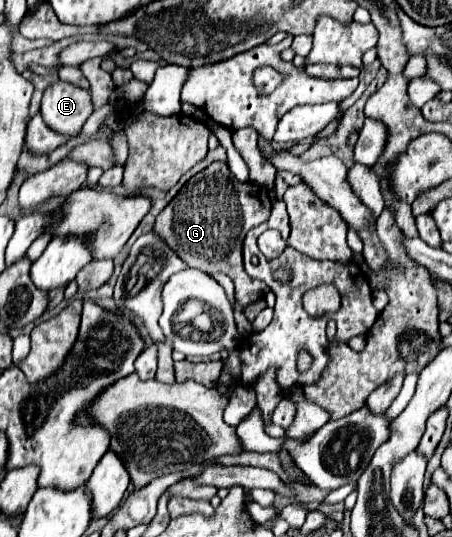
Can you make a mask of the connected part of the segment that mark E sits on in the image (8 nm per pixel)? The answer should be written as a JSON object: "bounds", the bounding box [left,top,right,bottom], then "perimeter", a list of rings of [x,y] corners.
{"bounds":[41,82,93,136],"perimeter":[[[55,82],[43,92],[41,116],[49,128],[63,136],[75,136],[93,112],[91,92],[69,82]]]}

